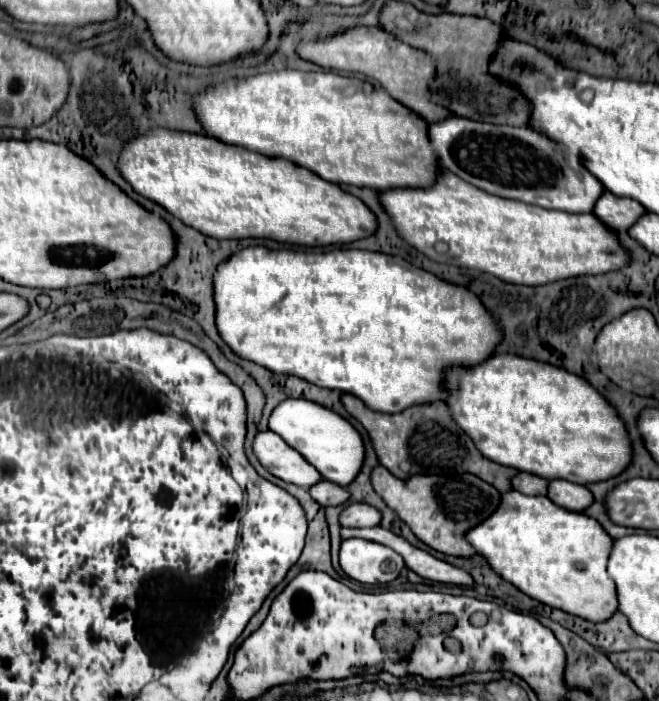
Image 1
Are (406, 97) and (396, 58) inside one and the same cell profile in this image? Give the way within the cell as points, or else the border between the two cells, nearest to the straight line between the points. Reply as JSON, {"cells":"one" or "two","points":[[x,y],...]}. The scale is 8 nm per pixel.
{"cells":"one","points":[[398,79]]}

